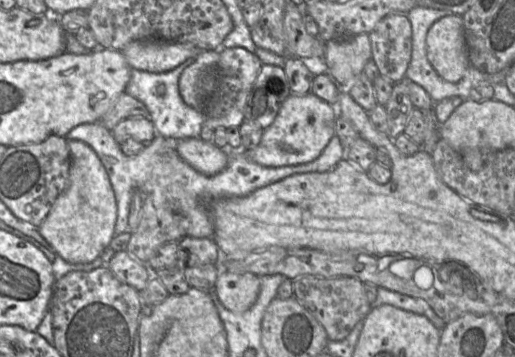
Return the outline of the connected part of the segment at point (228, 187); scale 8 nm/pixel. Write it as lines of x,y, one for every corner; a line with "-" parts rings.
99,122
80,124
66,136
67,140
79,140
88,144
98,155
108,174
117,206
115,234
127,231
130,204
134,190
145,194
161,191
171,208
180,213
188,222
186,236
193,238
212,238
214,224
209,212
211,202
227,197
246,196
253,191
282,180
288,176
307,172
326,172
331,170
341,159
345,158
345,150
340,139
334,135
321,154
311,162
281,167
265,167
254,162
242,149
221,148
227,153
227,166
219,173
206,176
189,164
177,153
175,143
161,135
145,144
136,155
125,155
112,131

